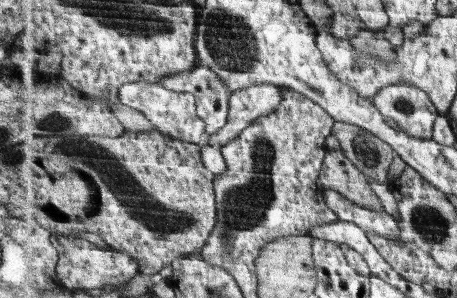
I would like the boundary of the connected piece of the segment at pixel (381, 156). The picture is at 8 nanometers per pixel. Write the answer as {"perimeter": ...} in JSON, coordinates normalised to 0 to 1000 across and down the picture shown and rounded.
{"perimeter":[[[740,406],[733,409],[729,453],[742,466],[746,503],[805,597],[823,601],[832,617],[853,604],[849,577],[862,544],[862,497],[849,477],[799,430]]]}

